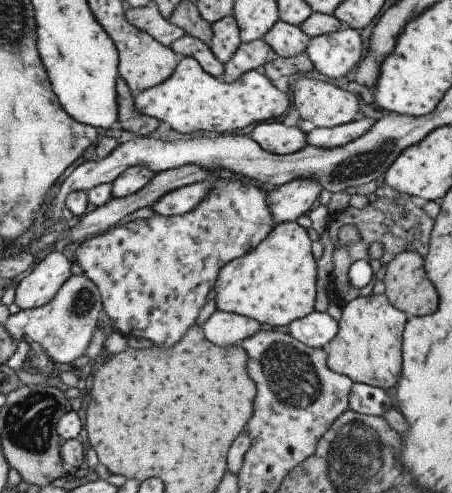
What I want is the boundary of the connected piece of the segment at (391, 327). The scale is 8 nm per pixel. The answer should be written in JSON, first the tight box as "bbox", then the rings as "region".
{"bbox":[326,294,407,388],"region":[[[371,294],[359,297],[342,307],[342,317],[338,321],[338,333],[326,347],[327,366],[334,372],[348,376],[353,383],[365,383],[374,387],[393,388],[401,372],[401,340],[407,316],[396,309],[383,295]]]}

